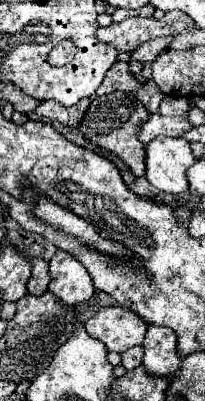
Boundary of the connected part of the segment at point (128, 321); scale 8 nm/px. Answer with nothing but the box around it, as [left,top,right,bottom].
[85,306,147,354]

